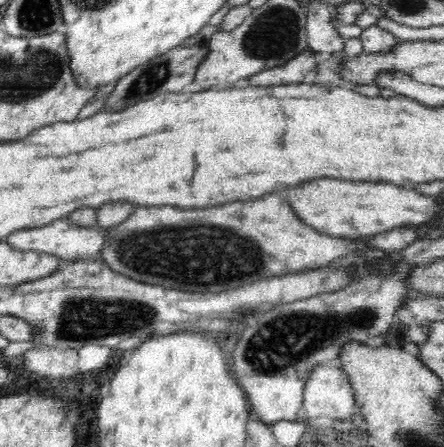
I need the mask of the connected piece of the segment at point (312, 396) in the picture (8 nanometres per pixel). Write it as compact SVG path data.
M325 363L312 368L305 381L302 407L309 420L318 417L350 420L359 411L344 370Z

